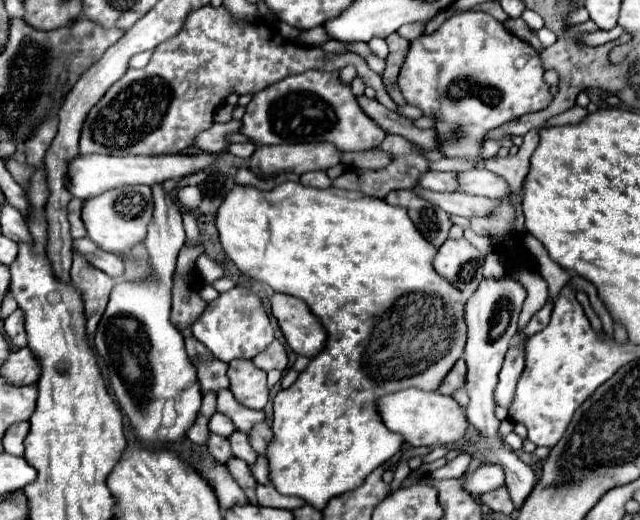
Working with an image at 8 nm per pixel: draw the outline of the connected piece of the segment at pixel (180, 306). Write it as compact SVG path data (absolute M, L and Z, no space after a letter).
M190 271L182 277L174 277L172 287L172 323L178 329L192 327L192 323L204 313L206 301L200 297L200 287L204 279L196 271Z

